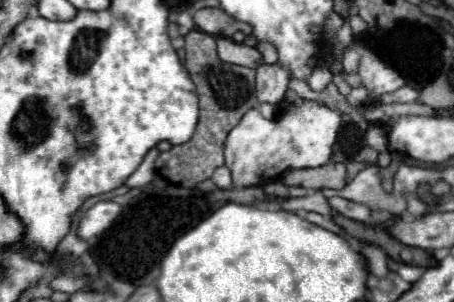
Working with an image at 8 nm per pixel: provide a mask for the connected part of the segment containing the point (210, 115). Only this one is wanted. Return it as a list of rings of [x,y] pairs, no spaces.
[[[193,29],[191,33],[185,35],[185,51],[187,51],[185,67],[199,93],[199,107],[201,107],[199,125],[191,141],[161,153],[155,159],[155,169],[169,183],[193,189],[201,181],[209,179],[217,167],[223,165],[223,145],[227,133],[237,125],[237,121],[241,121],[241,117],[249,109],[255,107],[257,99],[255,99],[255,69],[223,63],[217,57],[213,35]]]

